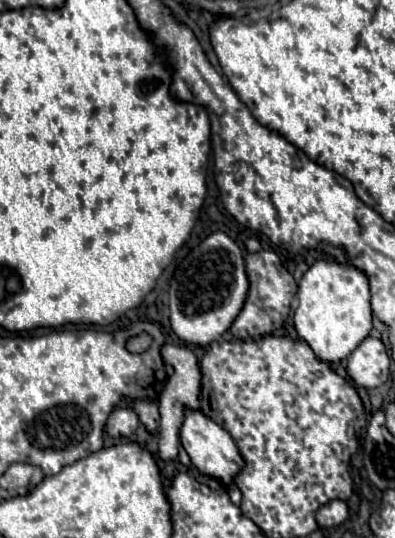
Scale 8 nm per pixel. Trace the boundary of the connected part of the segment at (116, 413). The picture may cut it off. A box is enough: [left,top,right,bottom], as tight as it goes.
[107,410,137,438]

